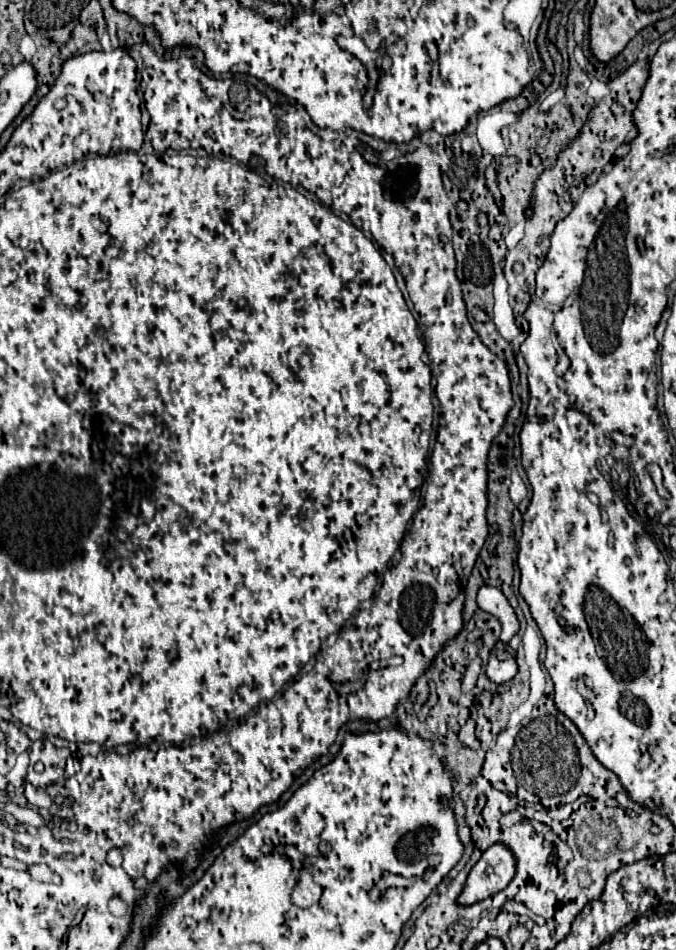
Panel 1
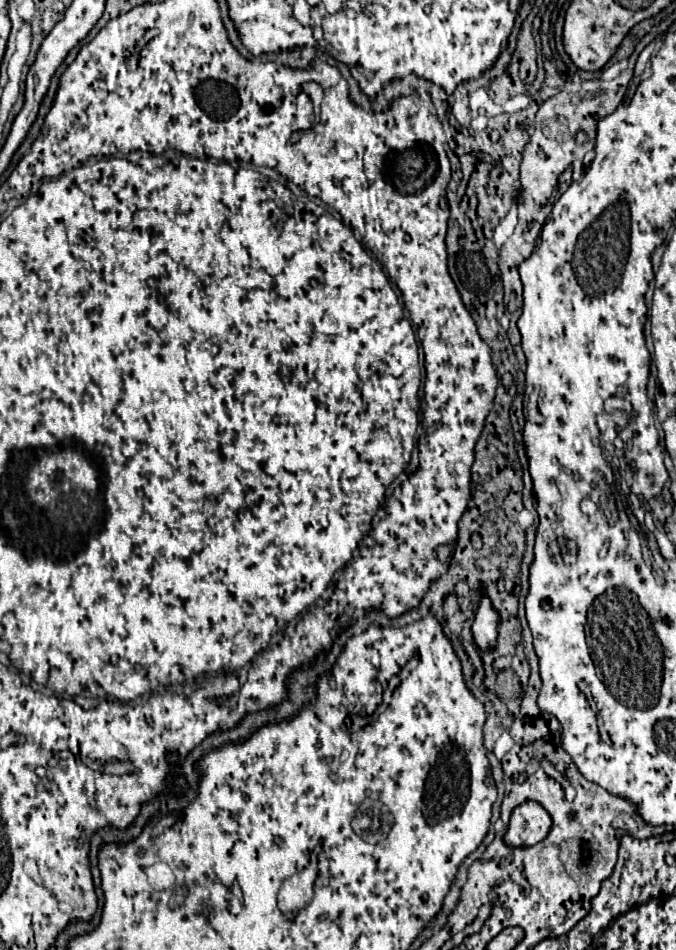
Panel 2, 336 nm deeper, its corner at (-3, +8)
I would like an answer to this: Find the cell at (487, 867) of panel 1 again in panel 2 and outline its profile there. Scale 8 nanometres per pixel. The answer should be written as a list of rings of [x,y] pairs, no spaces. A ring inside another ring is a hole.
[[[524,802],[510,816],[504,842],[512,848],[528,848],[538,844],[550,832],[550,816],[538,802]]]

